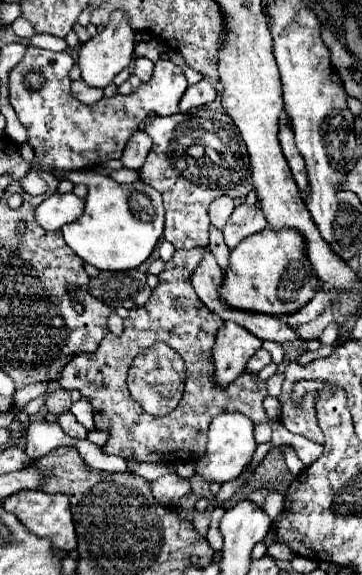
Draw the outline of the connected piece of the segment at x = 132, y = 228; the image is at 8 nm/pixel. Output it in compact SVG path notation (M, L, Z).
M82 169L80 171L54 171L53 175L70 179L72 183L84 183L88 185L88 197L84 205L82 217L76 221L68 223L62 227L62 235L66 245L86 263L94 265L96 269L102 271L126 271L126 269L136 269L140 267L152 253L154 245L162 237L164 231L164 207L162 207L162 195L154 189L144 185L142 181L130 183L130 185L120 185L112 181L110 177L100 174L95 169Z

